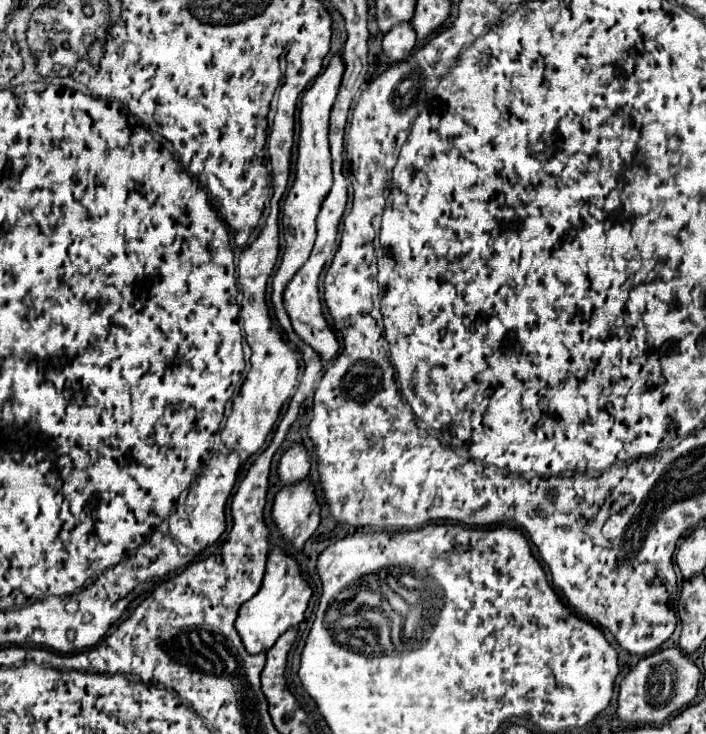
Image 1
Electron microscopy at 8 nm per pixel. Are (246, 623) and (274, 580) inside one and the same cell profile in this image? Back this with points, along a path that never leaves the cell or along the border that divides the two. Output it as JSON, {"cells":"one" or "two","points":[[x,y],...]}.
{"cells":"one","points":[[266,604]]}

